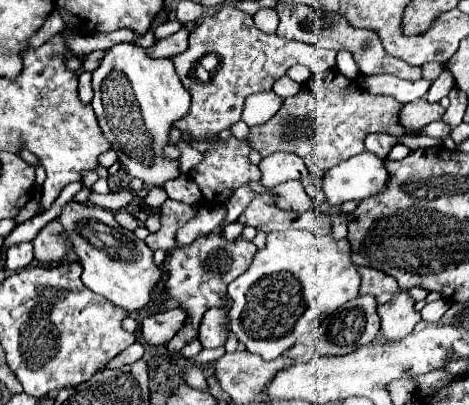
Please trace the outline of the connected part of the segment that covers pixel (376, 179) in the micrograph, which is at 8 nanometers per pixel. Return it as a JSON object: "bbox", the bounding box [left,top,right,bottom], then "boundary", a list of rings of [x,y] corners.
{"bbox":[321,153,389,205],"boundary":[[[359,153],[329,169],[321,177],[321,187],[327,195],[327,203],[341,205],[351,199],[365,199],[383,191],[389,175],[385,163],[373,153]]]}

